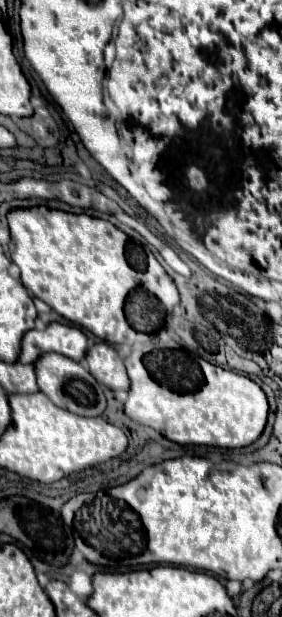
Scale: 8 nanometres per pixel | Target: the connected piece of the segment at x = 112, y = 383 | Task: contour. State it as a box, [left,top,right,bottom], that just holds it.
[86,343,130,391]

